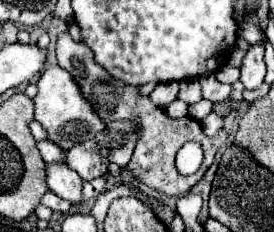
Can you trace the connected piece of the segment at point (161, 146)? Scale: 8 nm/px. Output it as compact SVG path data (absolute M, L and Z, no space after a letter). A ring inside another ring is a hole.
M67 32L61 34L59 40L57 40L57 62L59 62L61 68L65 68L73 76L81 94L93 106L93 110L101 116L103 122L111 122L111 120L131 120L131 122L135 122L139 140L135 144L133 156L127 164L127 170L133 174L133 178L141 180L143 184L163 184L165 194L171 196L171 198L179 198L179 196L189 194L189 190L205 176L207 168L213 164L215 154L221 148L221 144L227 142L225 130L221 130L213 138L207 138L197 120L191 120L189 116L179 118L179 120L171 120L165 114L165 110L155 108L149 98L141 98L137 88L129 88L127 84L113 80L103 68L97 68L97 64L93 60L93 52L89 48L85 48L85 44L73 42ZM187 142L199 142L205 150L205 160L201 164L201 170L197 170L197 174L191 174L191 176L179 174L179 170L175 166L175 156L181 150L181 146L187 144Z

